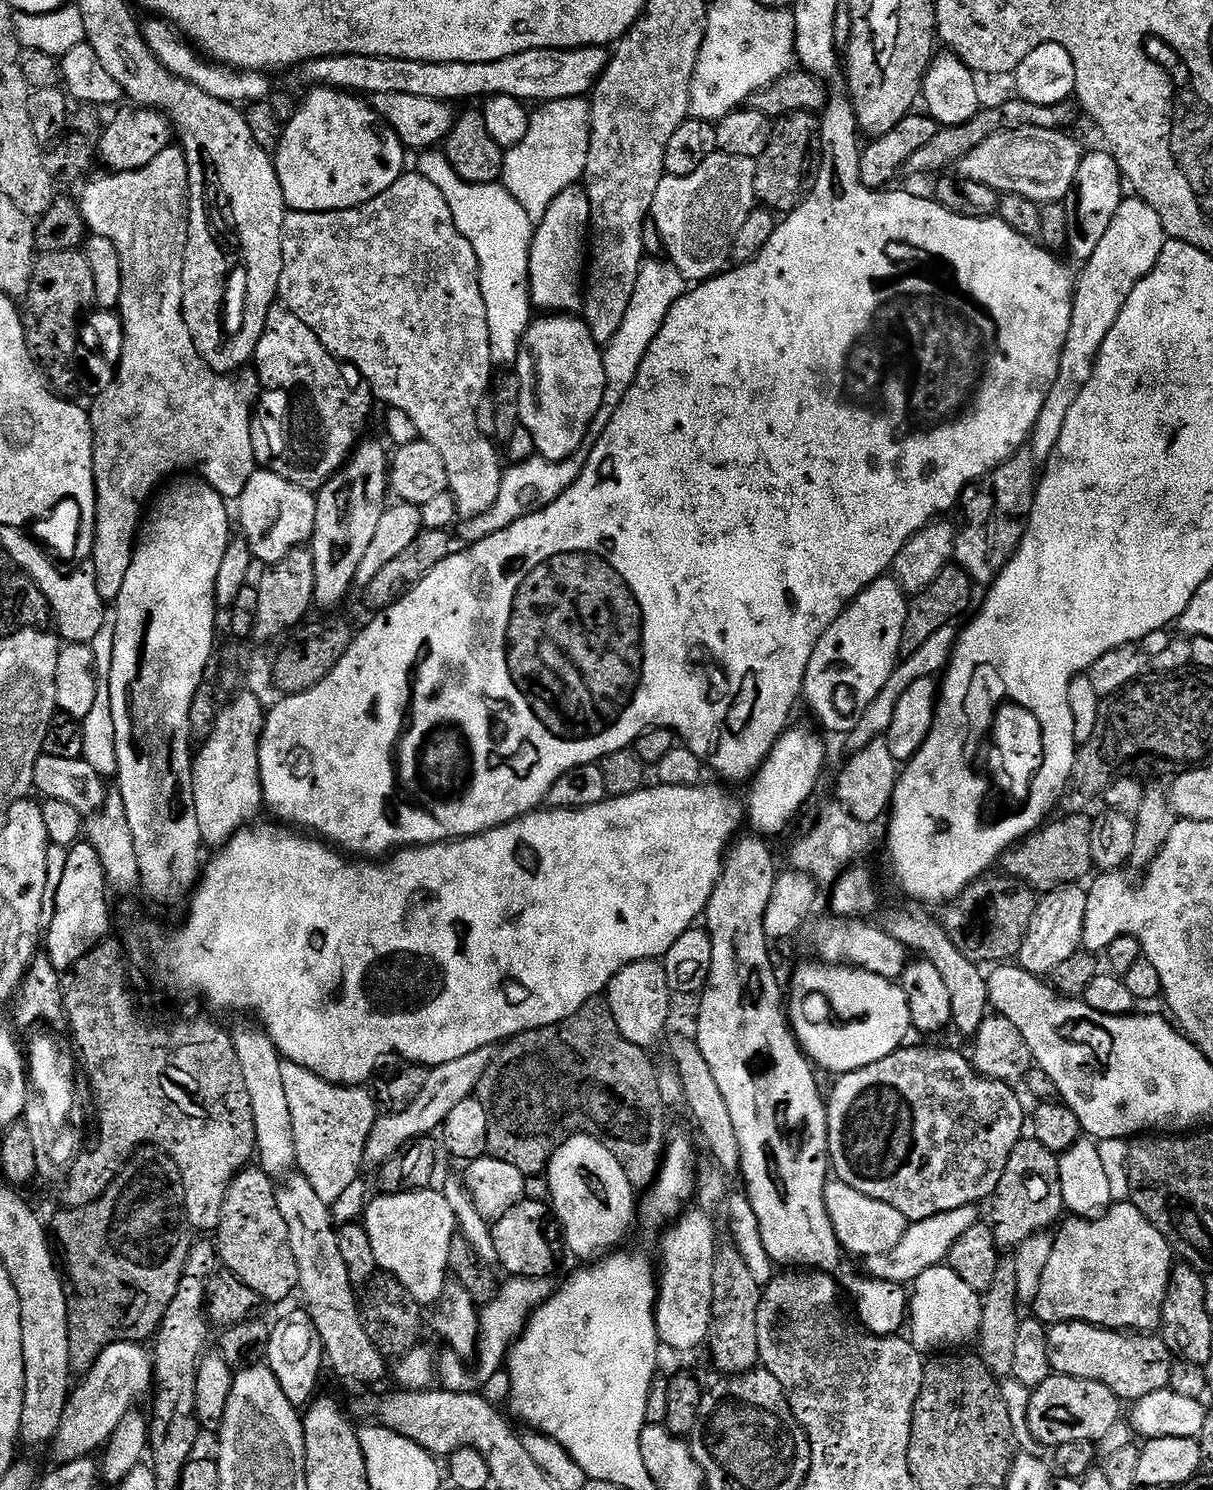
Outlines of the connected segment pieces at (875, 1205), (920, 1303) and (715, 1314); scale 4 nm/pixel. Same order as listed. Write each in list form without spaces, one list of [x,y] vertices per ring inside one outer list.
[[[833,1179],[824,1187],[824,1205],[841,1249],[847,1255],[849,1252],[850,1255],[861,1258],[894,1250],[894,1246],[902,1242],[910,1223],[905,1216],[898,1214],[898,1210],[894,1210],[894,1206],[886,1206],[886,1202],[866,1198],[866,1194],[858,1194],[854,1186],[846,1186],[837,1179]]]
[[[947,1266],[926,1270],[910,1288],[910,1339],[917,1348],[940,1348],[943,1344],[964,1344],[980,1330],[981,1293],[970,1290]]]
[[[735,1246],[717,1247],[714,1258],[714,1298],[712,1299],[712,1327],[706,1341],[712,1347],[716,1368],[720,1374],[751,1372],[757,1367],[758,1350],[758,1306],[762,1285],[752,1273],[753,1265]]]

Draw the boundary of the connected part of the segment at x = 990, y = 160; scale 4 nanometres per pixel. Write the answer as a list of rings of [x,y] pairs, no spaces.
[[[1041,128],[996,132],[994,138],[986,138],[982,146],[974,146],[974,150],[960,160],[959,175],[982,182],[982,186],[990,186],[1001,194],[1035,200],[1040,206],[1055,204],[1073,191],[1082,155],[1082,149],[1068,135],[1064,130],[1055,132]]]

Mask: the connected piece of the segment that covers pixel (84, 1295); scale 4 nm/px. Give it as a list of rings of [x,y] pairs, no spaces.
[[[145,1146],[136,1149],[131,1158],[121,1167],[111,1186],[97,1200],[81,1208],[65,1207],[63,1211],[53,1218],[52,1224],[50,1220],[50,1236],[54,1241],[54,1252],[58,1257],[58,1264],[62,1269],[64,1278],[64,1293],[66,1294],[66,1306],[68,1307],[70,1366],[73,1373],[83,1374],[91,1370],[94,1362],[98,1362],[98,1358],[102,1354],[102,1350],[106,1350],[106,1346],[114,1346],[118,1342],[140,1344],[141,1342],[151,1341],[155,1337],[156,1330],[159,1328],[160,1323],[164,1321],[166,1310],[178,1290],[180,1280],[186,1275],[186,1269],[189,1267],[190,1259],[188,1260],[188,1255],[192,1252],[192,1236],[194,1237],[194,1232],[188,1223],[188,1214],[184,1206],[182,1174],[178,1170],[176,1163],[168,1157],[168,1153],[164,1149],[155,1146]]]

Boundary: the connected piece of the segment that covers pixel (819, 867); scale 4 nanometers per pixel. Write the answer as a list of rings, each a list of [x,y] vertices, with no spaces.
[[[832,802],[829,808],[820,812],[816,825],[805,836],[800,836],[792,844],[788,852],[788,860],[797,872],[806,873],[817,885],[835,885],[843,872],[848,871],[857,863],[859,856],[864,856],[872,848],[872,836],[869,825],[858,822],[858,818],[851,816],[841,808],[839,803]]]

